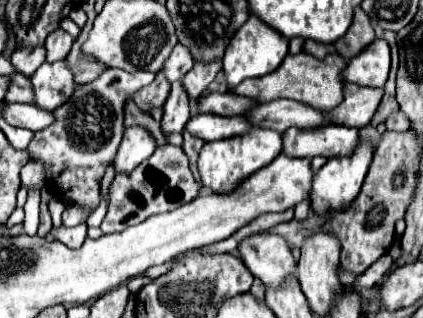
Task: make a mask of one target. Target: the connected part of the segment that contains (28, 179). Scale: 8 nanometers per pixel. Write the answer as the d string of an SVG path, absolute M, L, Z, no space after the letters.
M28 162L22 168L22 186L30 186L34 184L34 188L42 188L46 184L46 170L42 162Z

